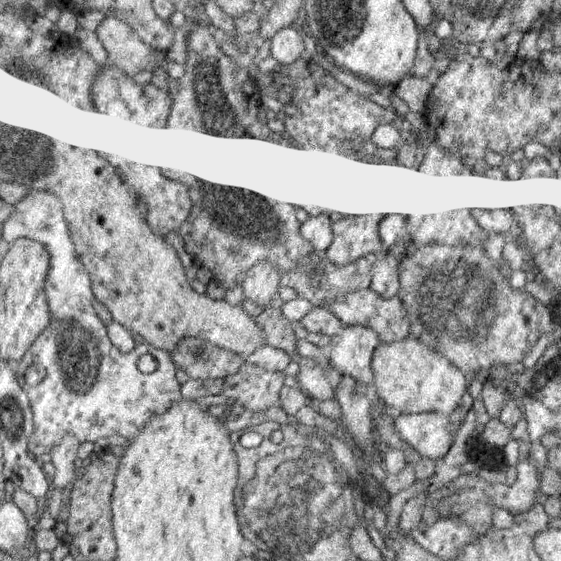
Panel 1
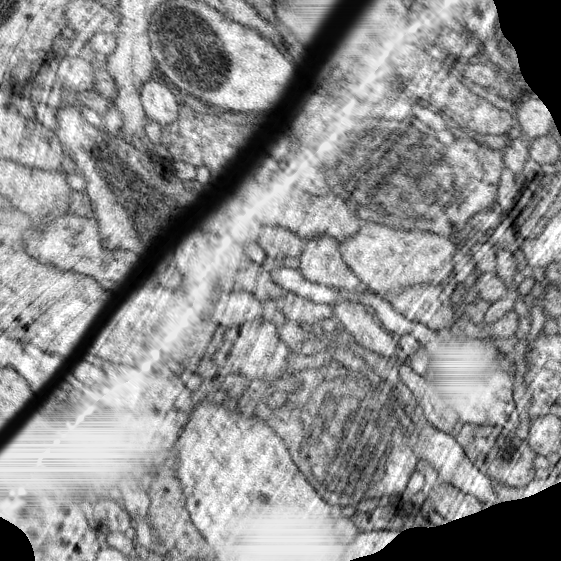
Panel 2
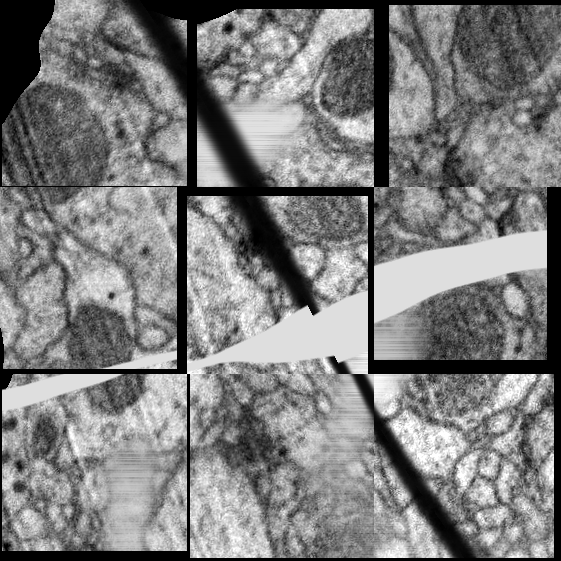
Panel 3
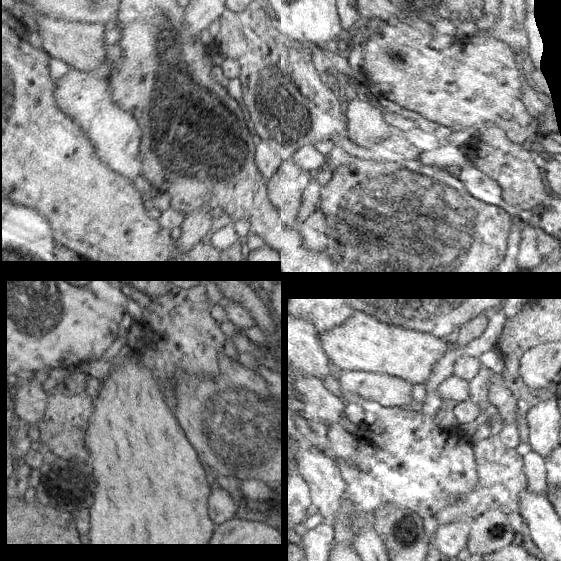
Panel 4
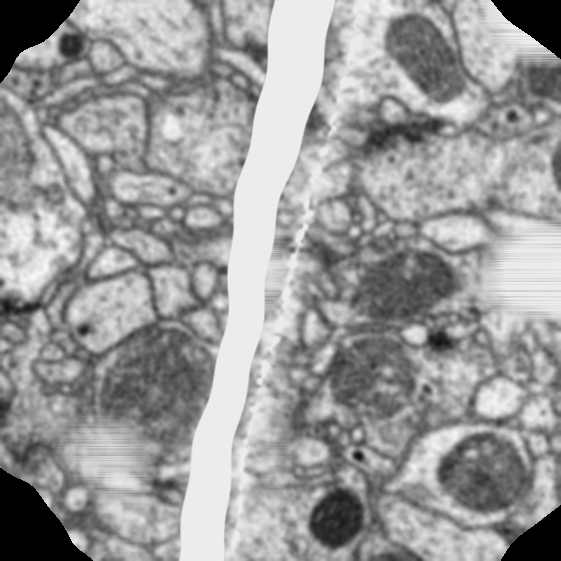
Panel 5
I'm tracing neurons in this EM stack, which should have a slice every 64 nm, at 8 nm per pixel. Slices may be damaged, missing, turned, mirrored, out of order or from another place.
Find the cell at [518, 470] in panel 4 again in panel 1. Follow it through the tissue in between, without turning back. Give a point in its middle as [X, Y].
[512, 549]

